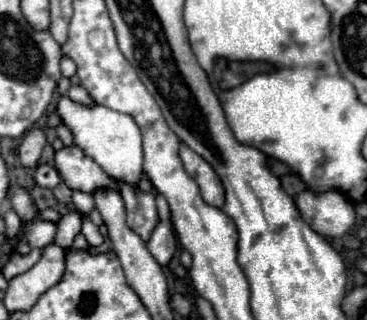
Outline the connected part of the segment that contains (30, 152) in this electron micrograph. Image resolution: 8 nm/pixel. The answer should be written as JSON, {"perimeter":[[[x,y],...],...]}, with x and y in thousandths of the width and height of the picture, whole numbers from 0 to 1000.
{"perimeter":[[[84,400],[84,406],[63,425],[63,444],[57,444],[57,456],[52,456],[52,500],[57,500],[57,513],[63,513],[68,525],[95,525],[123,450],[128,450],[123,406],[117,406],[117,400]]]}

